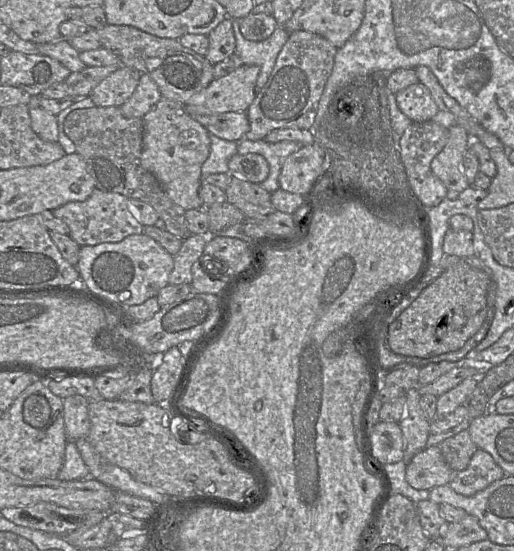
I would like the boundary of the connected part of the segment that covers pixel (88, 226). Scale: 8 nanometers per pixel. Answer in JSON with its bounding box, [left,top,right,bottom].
[52,188,144,247]

